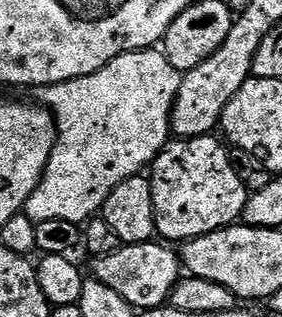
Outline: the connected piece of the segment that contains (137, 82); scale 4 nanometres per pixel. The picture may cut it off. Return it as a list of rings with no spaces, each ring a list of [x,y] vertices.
[[[162,49],[134,50],[117,56],[105,68],[89,76],[65,80],[42,91],[55,120],[55,143],[37,188],[29,196],[25,213],[36,224],[45,220],[69,220],[86,224],[102,211],[105,200],[121,180],[142,175],[172,137],[171,109],[181,88],[183,74],[163,55]]]

